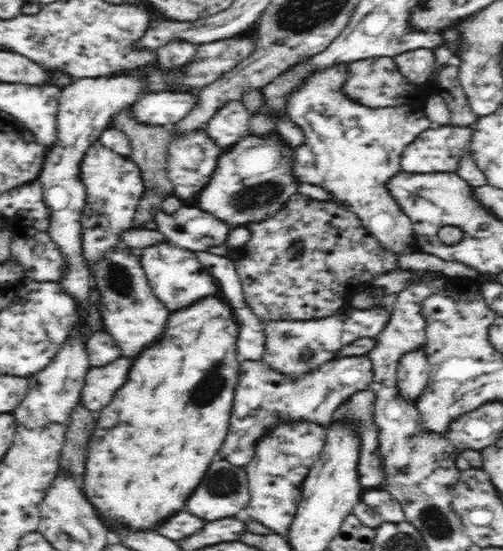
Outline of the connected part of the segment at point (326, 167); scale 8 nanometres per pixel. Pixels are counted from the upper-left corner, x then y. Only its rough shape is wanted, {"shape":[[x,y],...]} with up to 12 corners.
{"shape":[[346,64],[291,90],[299,182],[326,188],[385,249],[416,238],[390,194],[431,121],[363,108]]}

